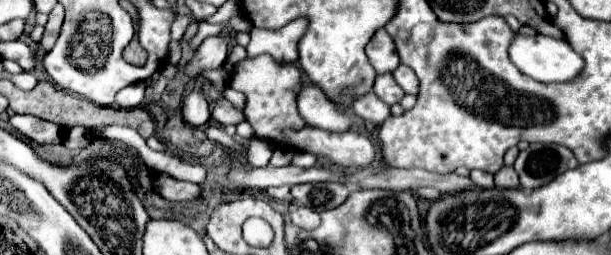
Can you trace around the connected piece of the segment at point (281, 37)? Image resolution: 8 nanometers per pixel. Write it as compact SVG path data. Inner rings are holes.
M295 19L295 21L291 21L289 25L285 25L285 27L277 29L277 31L257 29L255 27L255 29L251 29L251 41L247 45L247 53L249 53L249 57L257 57L257 55L267 53L279 63L295 63L297 61L297 43L303 37L305 29L307 29L307 21L305 19Z

